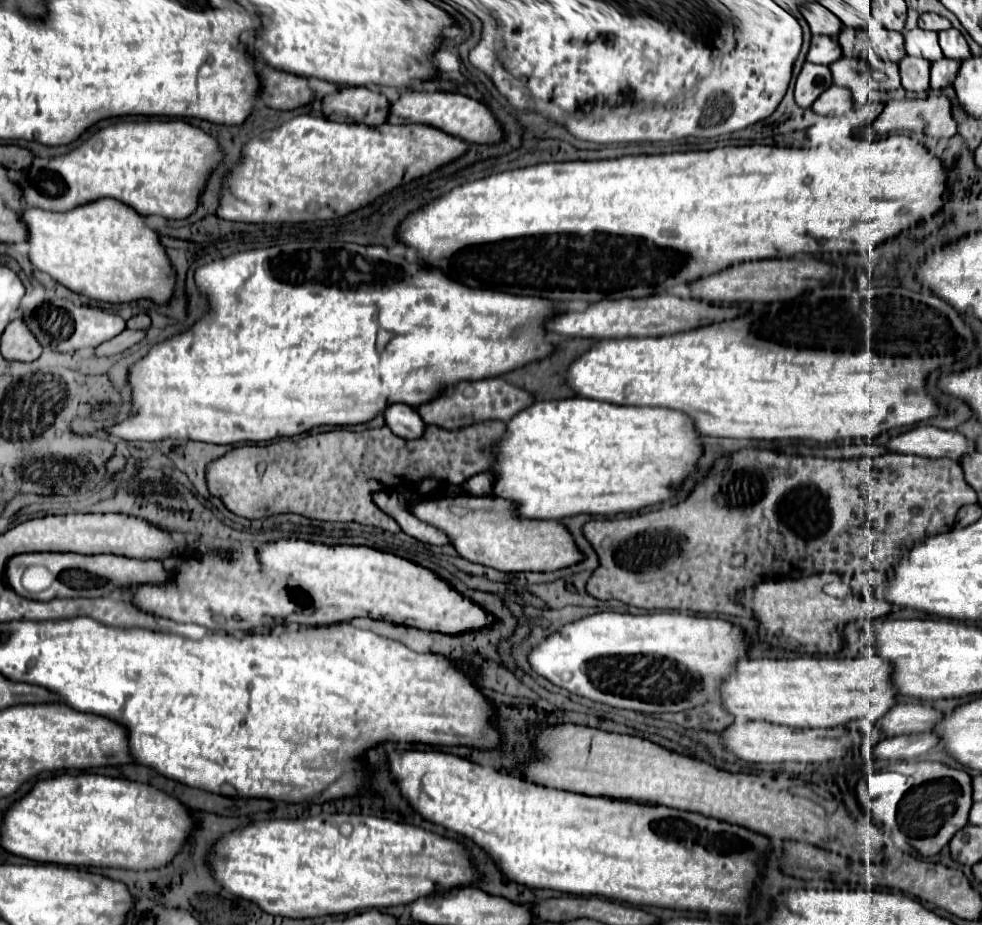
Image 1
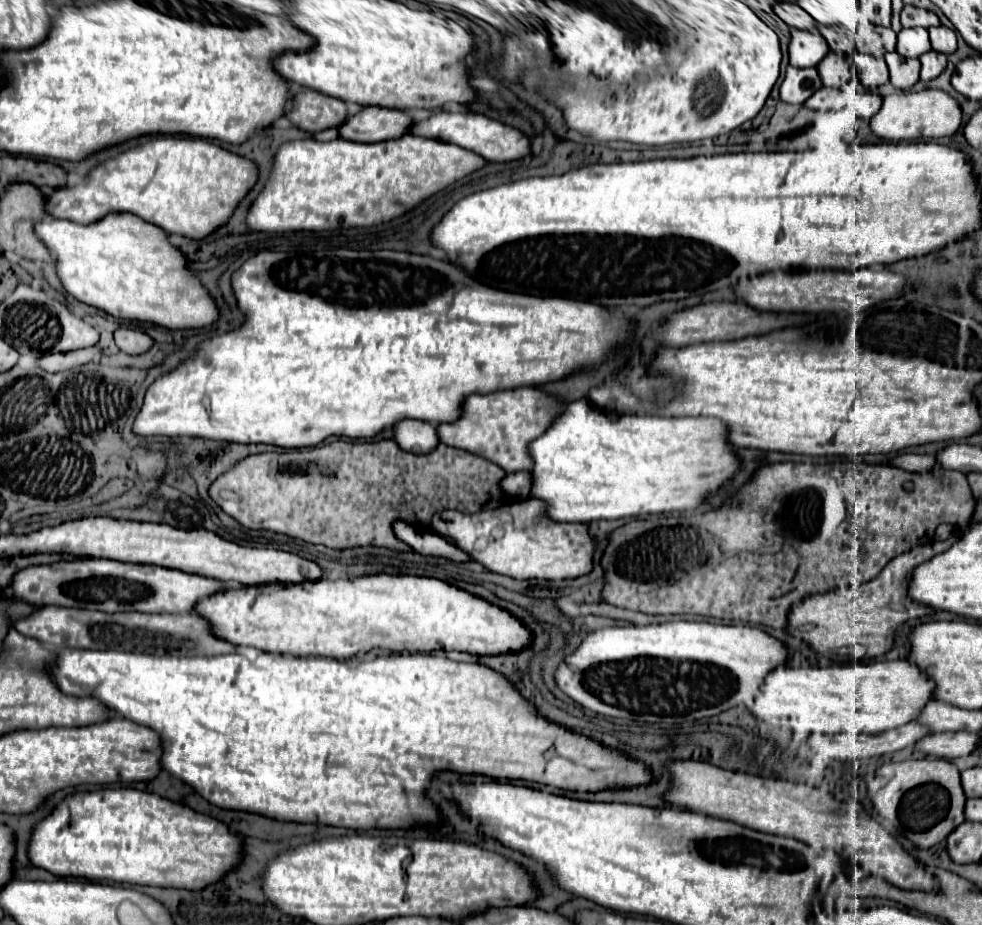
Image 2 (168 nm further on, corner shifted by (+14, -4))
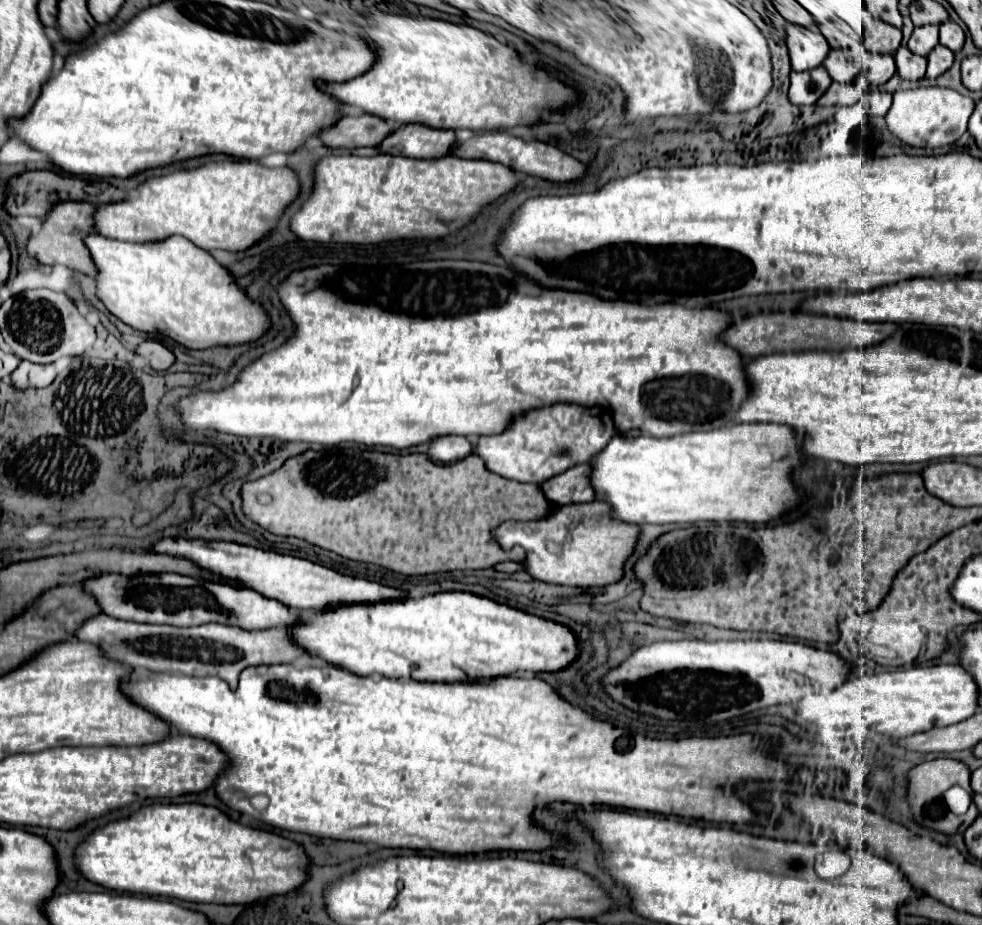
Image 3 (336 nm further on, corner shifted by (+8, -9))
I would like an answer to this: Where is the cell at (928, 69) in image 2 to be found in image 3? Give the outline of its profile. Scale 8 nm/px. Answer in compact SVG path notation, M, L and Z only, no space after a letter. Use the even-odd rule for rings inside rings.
M937 44L929 54L927 54L927 78L935 80L939 74L949 70L953 64L953 52L941 44Z

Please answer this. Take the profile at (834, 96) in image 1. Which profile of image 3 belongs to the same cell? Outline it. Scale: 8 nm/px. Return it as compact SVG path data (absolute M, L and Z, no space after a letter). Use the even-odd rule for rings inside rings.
M831 84L831 88L819 98L817 104L821 106L851 106L859 102L861 90L855 84Z

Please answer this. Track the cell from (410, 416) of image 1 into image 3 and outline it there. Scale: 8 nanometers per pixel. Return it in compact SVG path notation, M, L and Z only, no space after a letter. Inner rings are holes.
M443 436L431 442L431 460L435 464L451 464L471 456L471 442L467 436Z

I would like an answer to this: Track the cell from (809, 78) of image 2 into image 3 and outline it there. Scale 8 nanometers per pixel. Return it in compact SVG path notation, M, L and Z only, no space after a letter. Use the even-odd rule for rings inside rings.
M823 66L805 72L791 72L789 100L793 104L815 104L831 82L833 80L831 76L827 76L827 70Z

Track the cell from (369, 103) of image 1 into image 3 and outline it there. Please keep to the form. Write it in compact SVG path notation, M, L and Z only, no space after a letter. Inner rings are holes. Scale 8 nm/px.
M409 124L397 128L379 146L385 154L401 154L407 158L431 158L451 154L451 144L457 136L453 130L437 130L421 124Z

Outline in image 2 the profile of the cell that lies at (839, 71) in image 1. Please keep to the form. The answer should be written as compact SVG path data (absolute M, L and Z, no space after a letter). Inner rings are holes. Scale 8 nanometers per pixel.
M827 53L827 57L817 65L821 81L825 87L843 87L851 79L851 63L837 53Z

